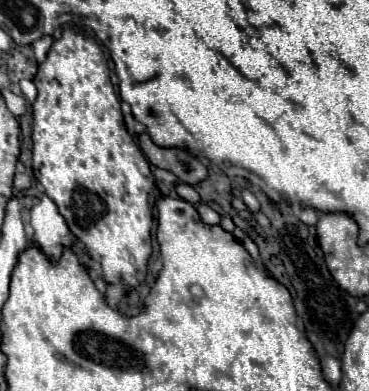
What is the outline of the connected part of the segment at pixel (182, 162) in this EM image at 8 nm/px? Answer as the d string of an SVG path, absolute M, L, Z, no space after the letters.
M143 133L139 137L139 147L141 147L141 151L145 153L145 157L149 159L151 165L175 173L187 185L197 185L197 183L207 179L207 167L201 165L197 155L193 155L193 153L189 153L185 149L157 147L149 139L147 133Z

